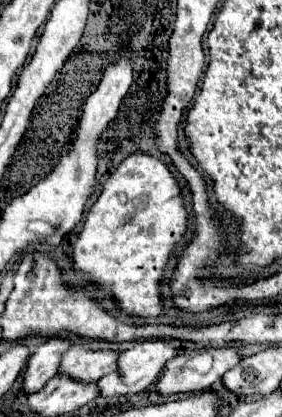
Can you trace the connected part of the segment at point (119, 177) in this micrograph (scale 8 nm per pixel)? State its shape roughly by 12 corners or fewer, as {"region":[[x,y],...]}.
{"region":[[152,154],[122,160],[74,244],[84,282],[160,316],[188,224]]}

